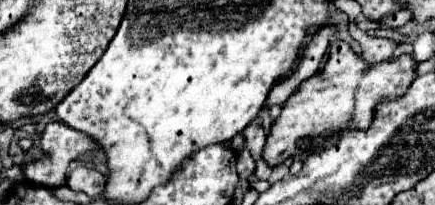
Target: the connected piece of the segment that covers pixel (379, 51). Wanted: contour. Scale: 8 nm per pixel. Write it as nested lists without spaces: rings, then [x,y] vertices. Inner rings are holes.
[[[350,23],[350,35],[360,43],[360,47],[362,47],[360,57],[366,59],[366,63],[380,63],[380,61],[386,61],[386,59],[390,59],[390,55],[392,55],[394,49],[398,47],[396,41],[366,35],[366,33],[360,31],[354,23]]]

